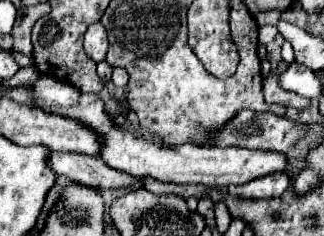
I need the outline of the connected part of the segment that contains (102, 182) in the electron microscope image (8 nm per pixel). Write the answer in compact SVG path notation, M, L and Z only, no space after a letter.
M52 151L50 167L58 175L66 175L80 185L92 185L102 189L120 189L136 183L138 179L108 167L102 159L88 157L82 153L58 153Z

